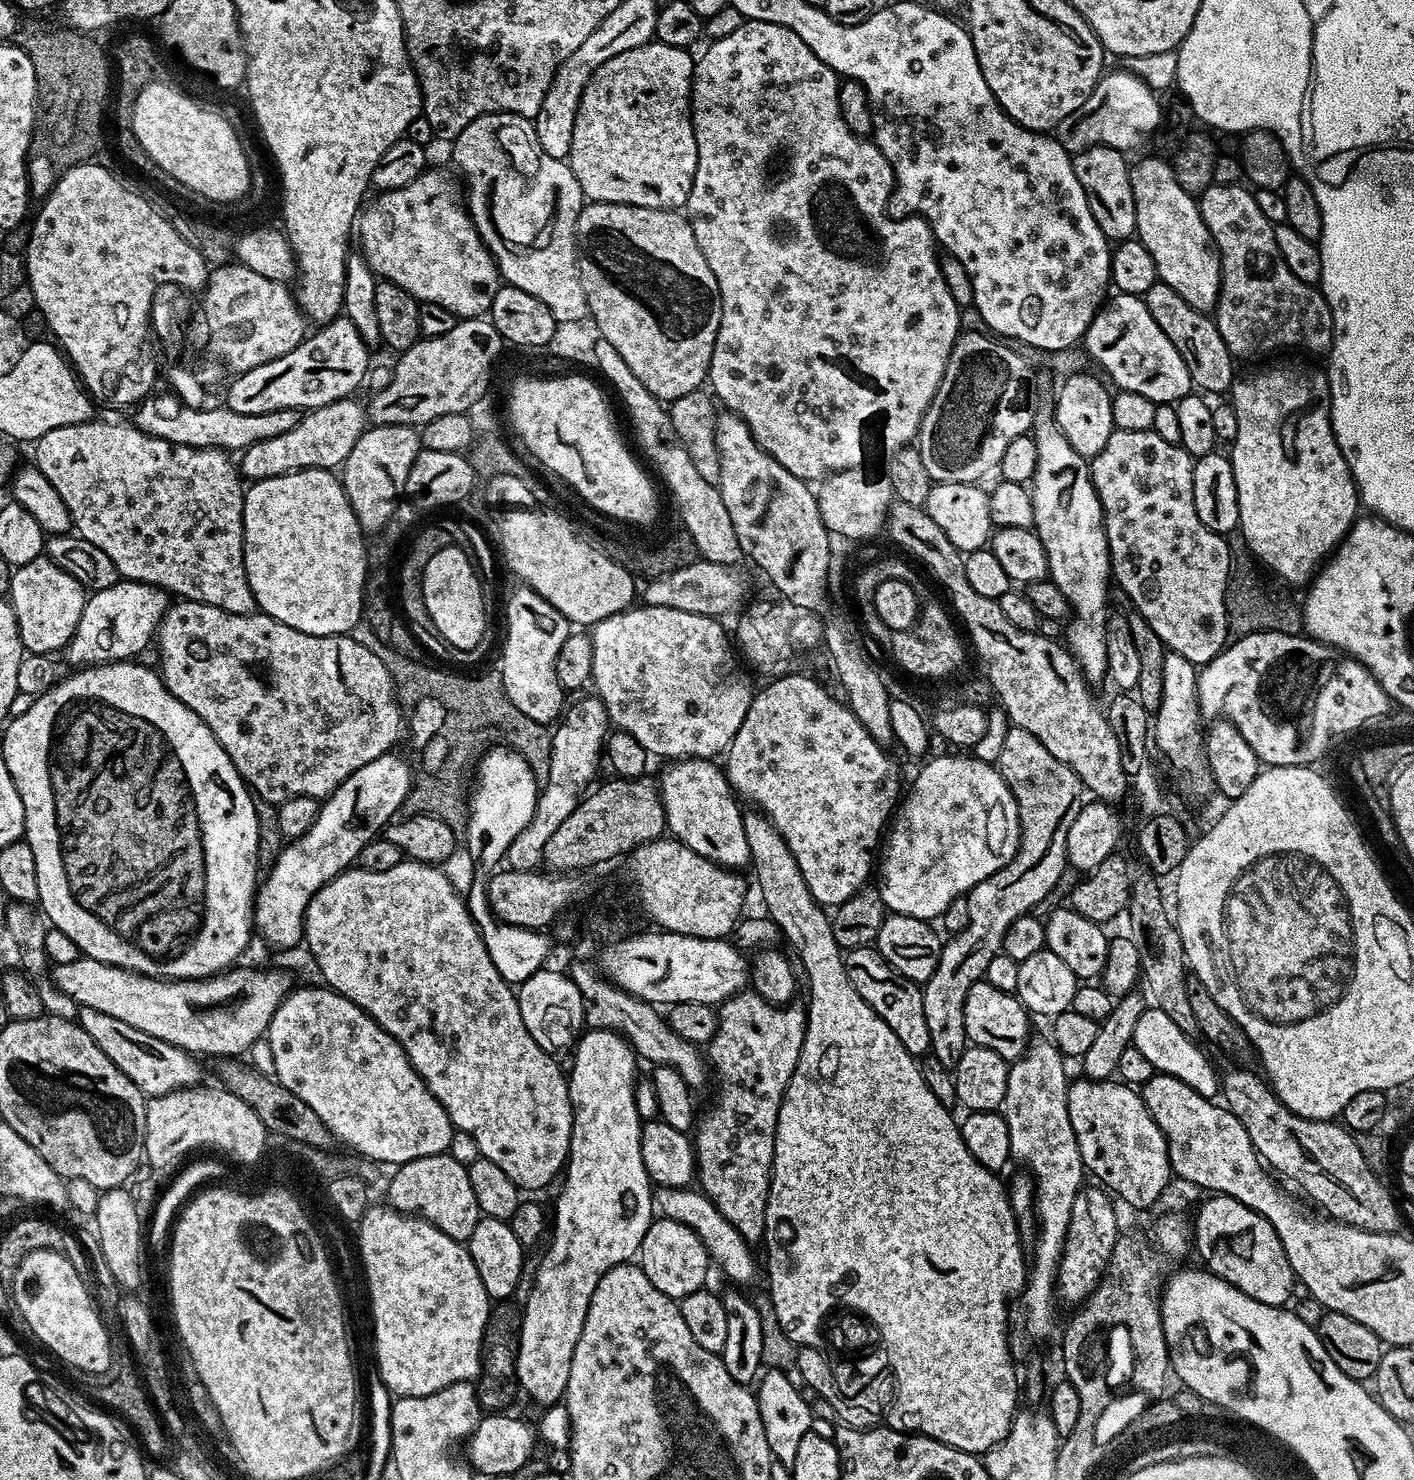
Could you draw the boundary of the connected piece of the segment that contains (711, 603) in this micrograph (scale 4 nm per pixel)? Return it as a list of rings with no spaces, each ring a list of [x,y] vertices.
[[[700,558],[680,565],[674,572],[655,577],[645,590],[643,587],[640,596],[646,606],[666,606],[686,613],[720,618],[722,614],[735,613],[745,603],[746,580],[736,571],[733,565],[711,563]]]

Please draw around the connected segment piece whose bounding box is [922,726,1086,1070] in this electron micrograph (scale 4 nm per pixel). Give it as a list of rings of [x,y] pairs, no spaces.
[[[1015,726],[1009,727],[1006,740],[1002,745],[1001,756],[998,761],[1000,777],[1006,782],[1010,794],[1014,794],[1014,802],[1018,806],[1020,815],[1020,845],[1016,857],[1002,870],[990,874],[978,886],[974,886],[966,893],[970,906],[970,922],[966,930],[955,933],[952,940],[943,945],[940,950],[940,961],[930,974],[930,978],[922,984],[922,1014],[926,1014],[926,1027],[930,1030],[930,1055],[938,1058],[942,1066],[950,1070],[955,1069],[958,1058],[970,1046],[966,1034],[966,994],[970,994],[970,986],[974,986],[984,979],[986,966],[990,966],[990,958],[1001,955],[1006,938],[1006,930],[1018,918],[1029,915],[1056,888],[1056,883],[1064,876],[1064,868],[1069,867],[1066,854],[1066,834],[1070,834],[1070,825],[1074,818],[1083,810],[1086,803],[1086,789],[1078,774],[1060,762],[1034,738],[1033,734]]]

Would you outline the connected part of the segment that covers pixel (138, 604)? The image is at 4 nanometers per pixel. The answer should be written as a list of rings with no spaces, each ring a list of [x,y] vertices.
[[[117,579],[114,586],[106,586],[106,590],[92,592],[85,599],[82,618],[78,618],[78,626],[70,638],[68,647],[64,650],[71,667],[81,668],[97,664],[116,663],[119,660],[135,659],[136,656],[148,648],[148,643],[157,639],[160,623],[170,607],[169,593],[162,588],[155,588],[152,584],[143,584],[137,580]]]

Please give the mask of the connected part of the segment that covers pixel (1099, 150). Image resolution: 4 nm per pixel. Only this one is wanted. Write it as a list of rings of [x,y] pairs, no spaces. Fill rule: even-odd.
[[[1096,145],[1072,156],[1074,174],[1082,182],[1094,222],[1109,241],[1119,242],[1136,236],[1136,207],[1132,193],[1132,168],[1123,151],[1108,145]]]

